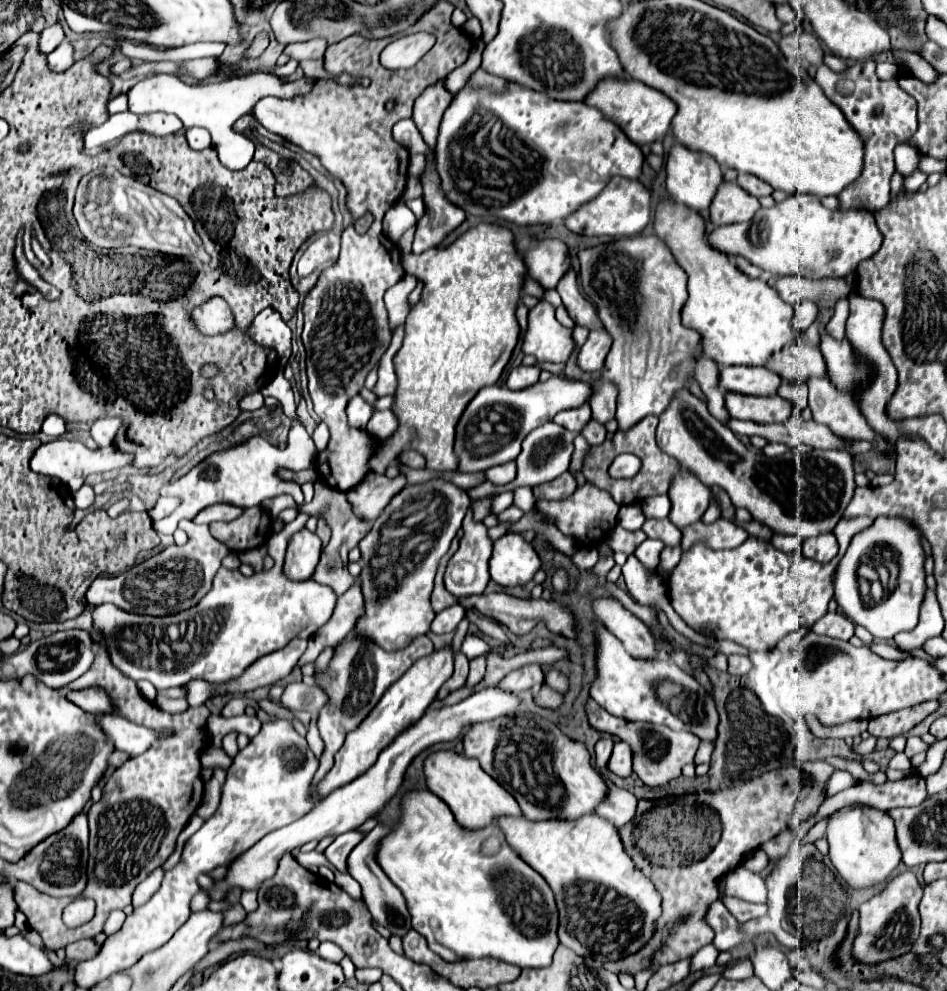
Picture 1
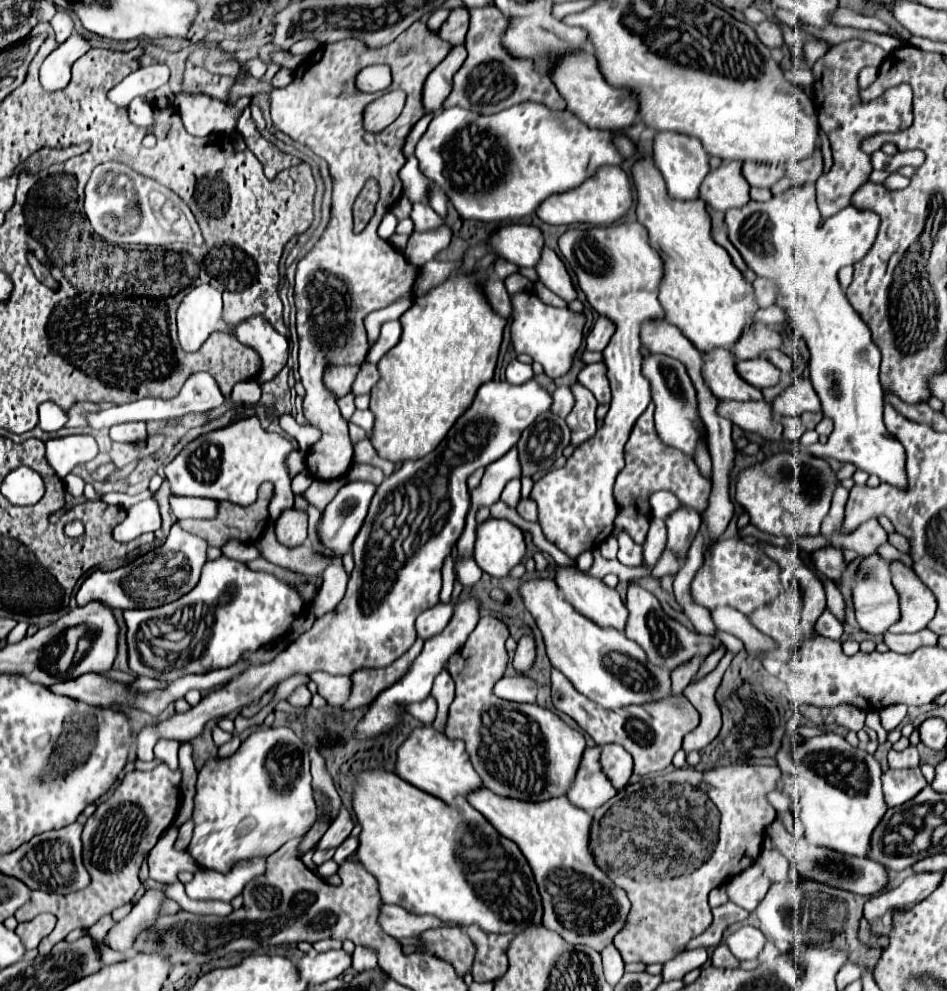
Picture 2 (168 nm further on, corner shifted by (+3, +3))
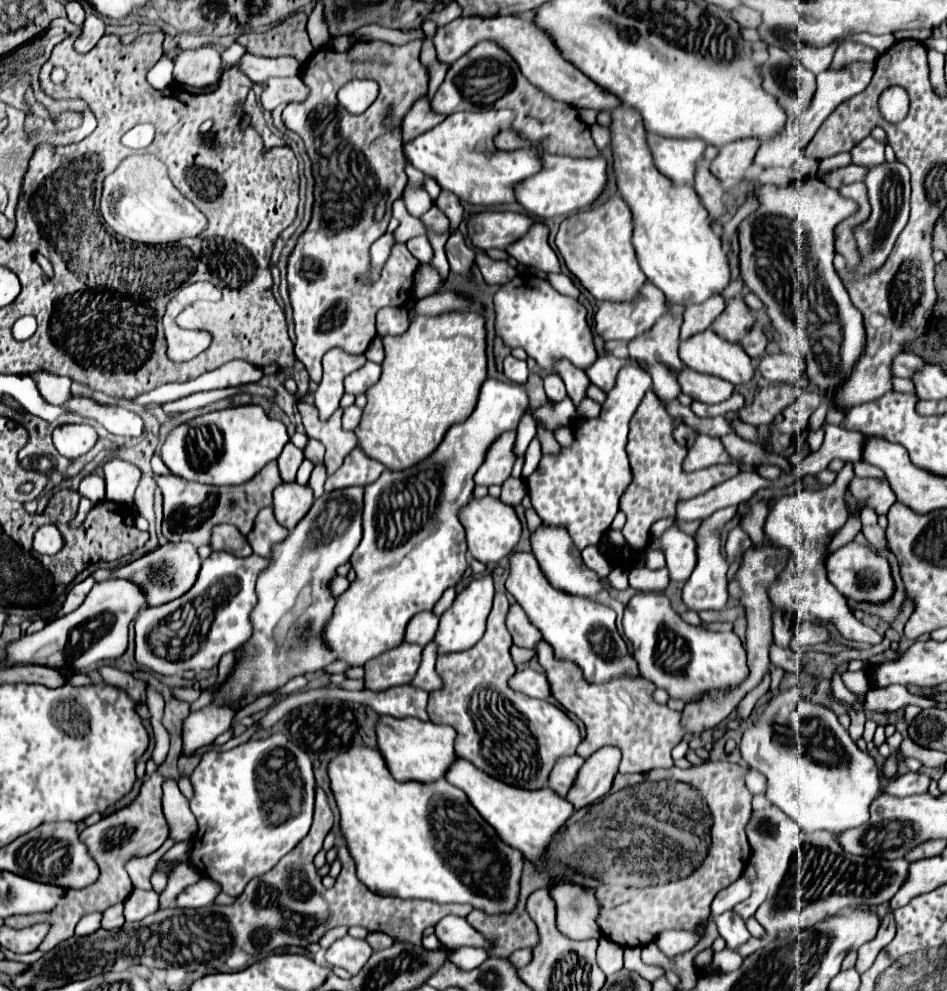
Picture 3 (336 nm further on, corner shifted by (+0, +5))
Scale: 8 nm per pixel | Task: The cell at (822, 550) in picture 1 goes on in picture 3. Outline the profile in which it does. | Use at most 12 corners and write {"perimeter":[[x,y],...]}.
{"perimeter":[[856,542],[826,560],[846,598],[884,602],[894,590],[888,560]]}

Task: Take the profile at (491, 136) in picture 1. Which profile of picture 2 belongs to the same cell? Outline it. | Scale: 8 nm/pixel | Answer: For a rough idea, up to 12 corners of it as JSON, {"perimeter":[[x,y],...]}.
{"perimeter":[[523,102],[441,110],[419,170],[463,218],[535,214],[623,160],[609,130]]}

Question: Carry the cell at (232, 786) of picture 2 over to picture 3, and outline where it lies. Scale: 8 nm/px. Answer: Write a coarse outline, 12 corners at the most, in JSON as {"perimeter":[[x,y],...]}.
{"perimeter":[[284,734],[190,776],[190,862],[228,896],[310,830],[314,774]]}

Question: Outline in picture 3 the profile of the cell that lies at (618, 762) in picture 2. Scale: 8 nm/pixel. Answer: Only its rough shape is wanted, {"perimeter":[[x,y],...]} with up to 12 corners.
{"perimeter":[[616,746],[594,752],[566,796],[580,810],[606,796],[618,774]]}

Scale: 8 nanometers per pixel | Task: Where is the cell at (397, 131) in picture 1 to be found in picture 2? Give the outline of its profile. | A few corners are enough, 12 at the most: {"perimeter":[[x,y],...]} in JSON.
{"perimeter":[[431,183],[428,204],[443,219],[447,216],[447,198]]}

